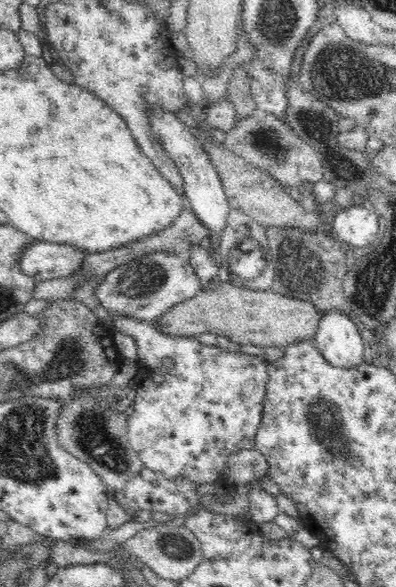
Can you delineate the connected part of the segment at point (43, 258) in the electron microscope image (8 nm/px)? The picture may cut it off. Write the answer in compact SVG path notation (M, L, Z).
M34 241L19 256L19 269L36 281L73 275L80 267L86 250L71 244Z

